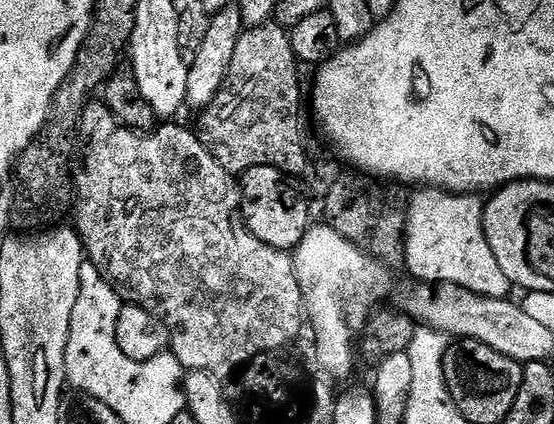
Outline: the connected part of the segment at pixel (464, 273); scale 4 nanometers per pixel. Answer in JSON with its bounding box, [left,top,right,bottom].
[404,187,511,300]

